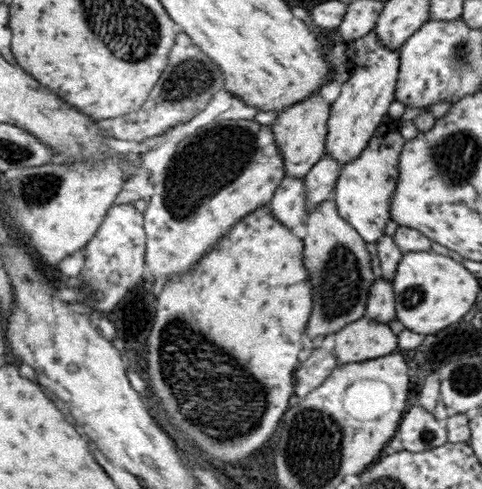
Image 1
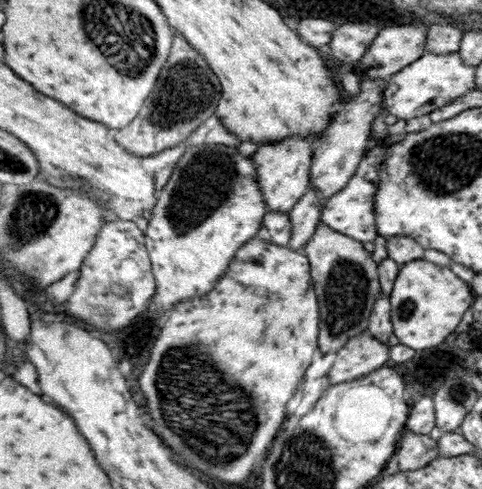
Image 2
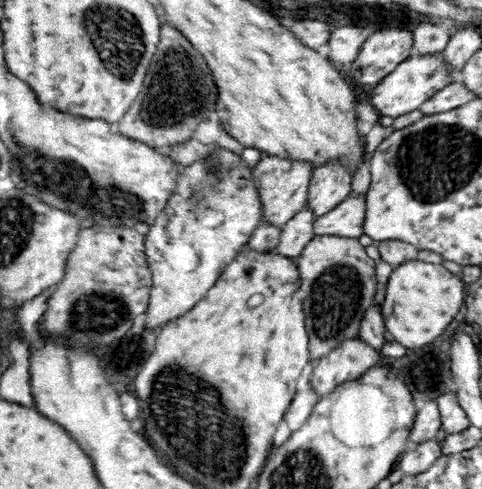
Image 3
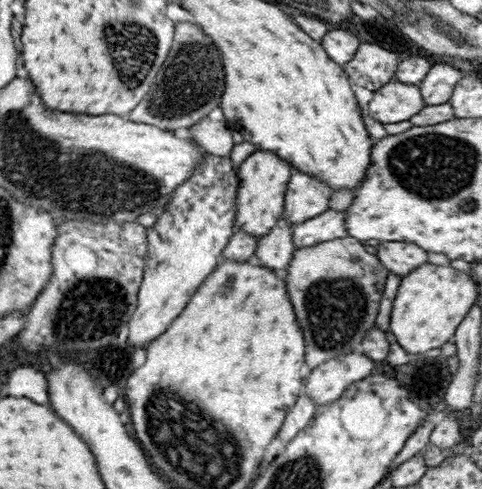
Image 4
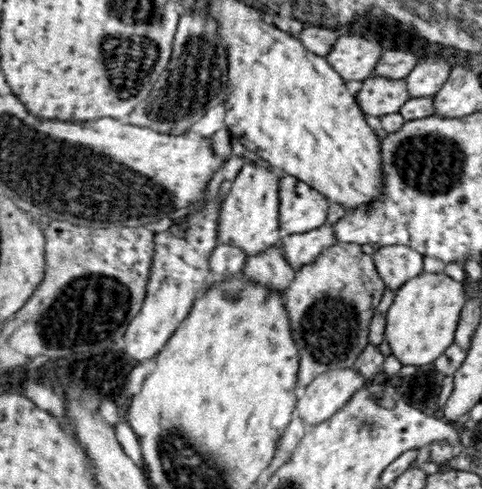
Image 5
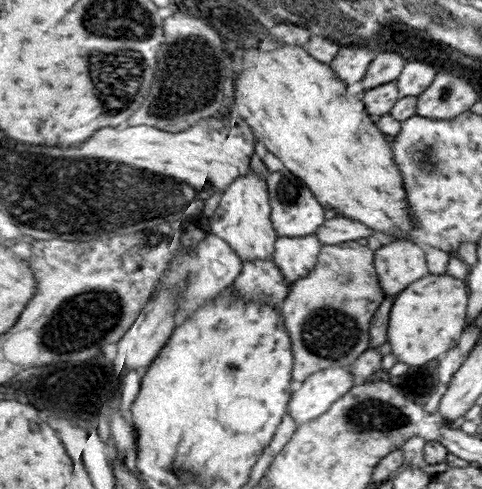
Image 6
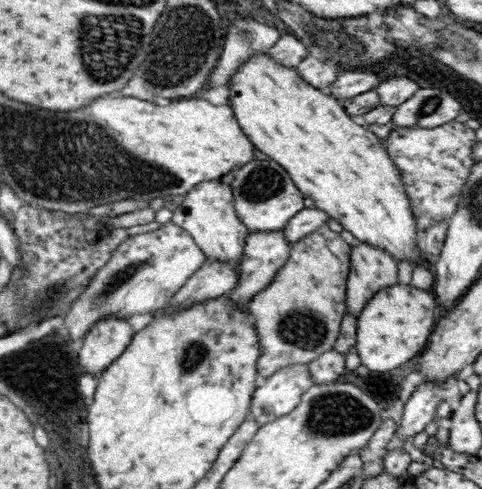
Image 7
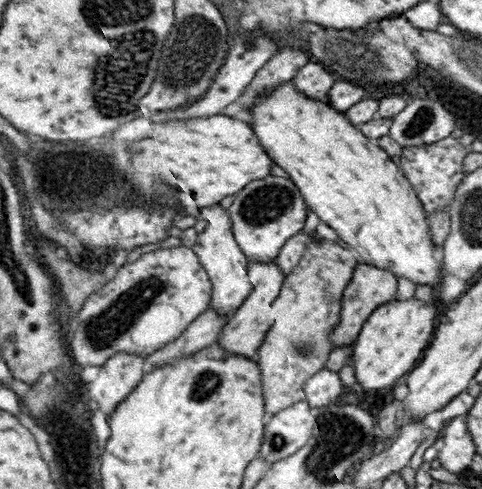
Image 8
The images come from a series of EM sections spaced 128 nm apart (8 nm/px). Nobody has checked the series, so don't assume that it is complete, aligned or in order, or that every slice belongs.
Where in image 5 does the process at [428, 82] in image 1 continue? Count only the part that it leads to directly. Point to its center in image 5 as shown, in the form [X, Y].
[381, 97]

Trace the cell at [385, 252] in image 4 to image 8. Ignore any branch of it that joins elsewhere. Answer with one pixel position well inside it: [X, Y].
[372, 288]

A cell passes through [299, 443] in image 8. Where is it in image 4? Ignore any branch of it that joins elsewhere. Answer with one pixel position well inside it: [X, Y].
[329, 383]

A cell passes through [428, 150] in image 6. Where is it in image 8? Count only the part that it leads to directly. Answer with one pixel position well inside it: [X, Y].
[437, 171]

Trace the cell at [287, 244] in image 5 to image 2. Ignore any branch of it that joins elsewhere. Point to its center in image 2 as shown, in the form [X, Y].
[353, 212]

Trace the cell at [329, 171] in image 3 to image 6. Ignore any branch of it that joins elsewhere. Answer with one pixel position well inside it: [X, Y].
[295, 211]

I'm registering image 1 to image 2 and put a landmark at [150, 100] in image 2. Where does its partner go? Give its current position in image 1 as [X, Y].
[153, 89]

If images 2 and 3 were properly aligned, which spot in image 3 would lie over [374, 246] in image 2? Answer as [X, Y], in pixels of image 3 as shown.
[370, 244]

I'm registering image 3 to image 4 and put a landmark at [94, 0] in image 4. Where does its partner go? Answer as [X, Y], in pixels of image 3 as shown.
[76, 0]

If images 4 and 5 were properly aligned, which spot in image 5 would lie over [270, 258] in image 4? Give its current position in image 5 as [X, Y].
[274, 261]

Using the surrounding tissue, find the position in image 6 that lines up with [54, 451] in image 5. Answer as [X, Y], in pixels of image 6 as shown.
[48, 451]

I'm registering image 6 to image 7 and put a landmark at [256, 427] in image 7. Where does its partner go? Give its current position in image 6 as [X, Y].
[288, 438]

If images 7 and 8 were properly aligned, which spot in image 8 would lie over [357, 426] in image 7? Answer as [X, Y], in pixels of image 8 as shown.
[363, 440]

